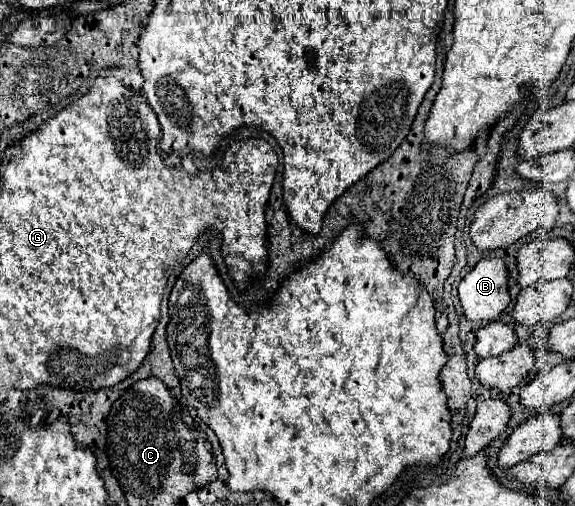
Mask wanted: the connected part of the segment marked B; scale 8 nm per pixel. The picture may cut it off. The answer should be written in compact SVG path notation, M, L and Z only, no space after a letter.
M499 257L481 259L459 283L459 301L467 321L491 323L509 305L507 269Z

